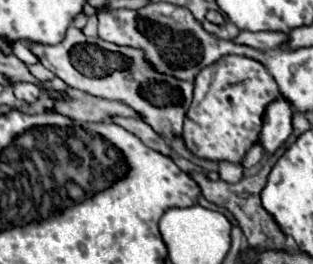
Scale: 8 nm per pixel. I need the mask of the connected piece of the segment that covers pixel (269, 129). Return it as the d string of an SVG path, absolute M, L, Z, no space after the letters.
M282 95L268 105L260 133L260 143L268 153L274 153L292 135L292 113L292 105Z

